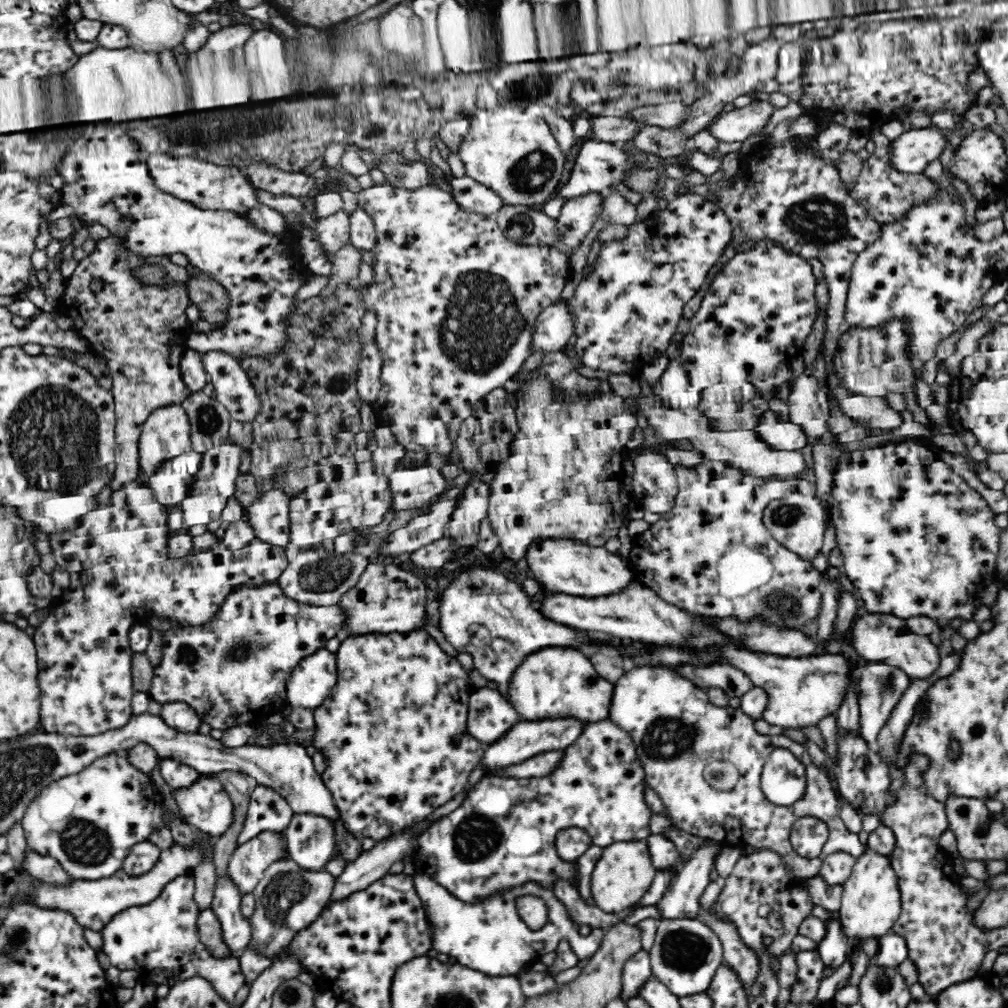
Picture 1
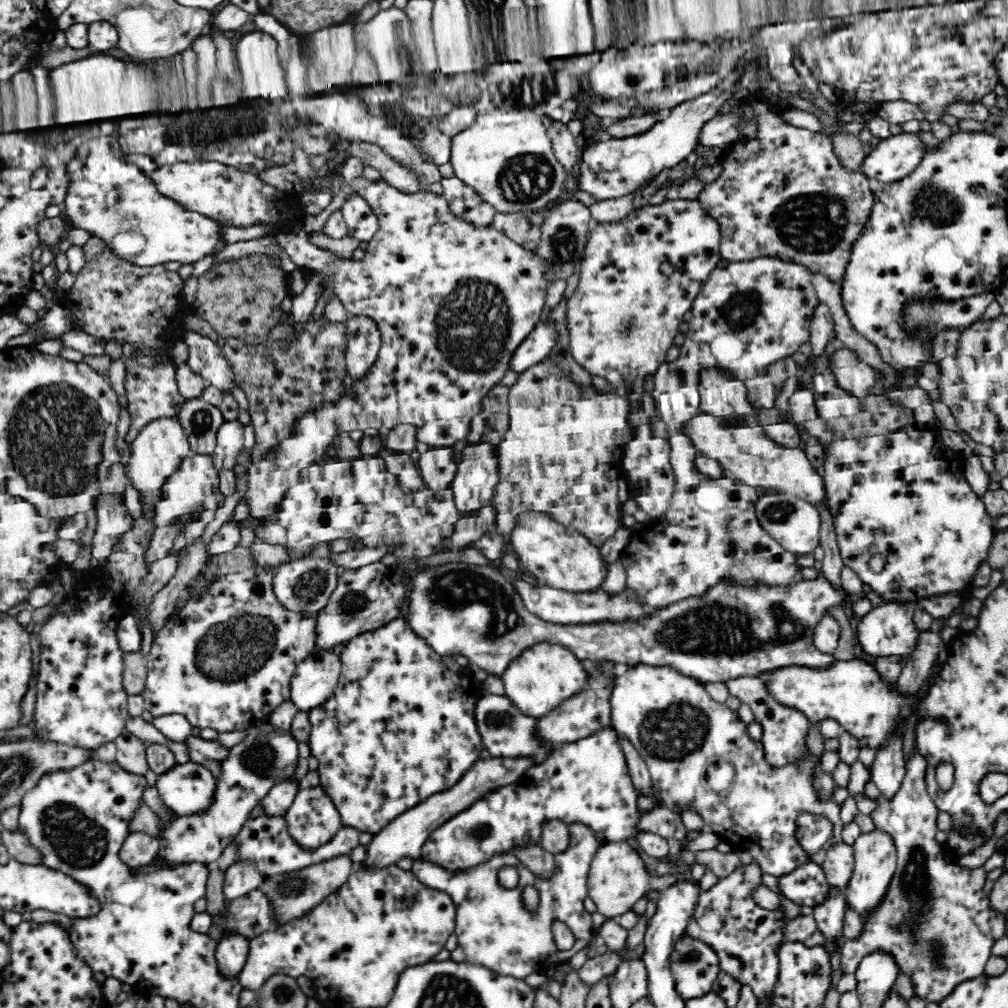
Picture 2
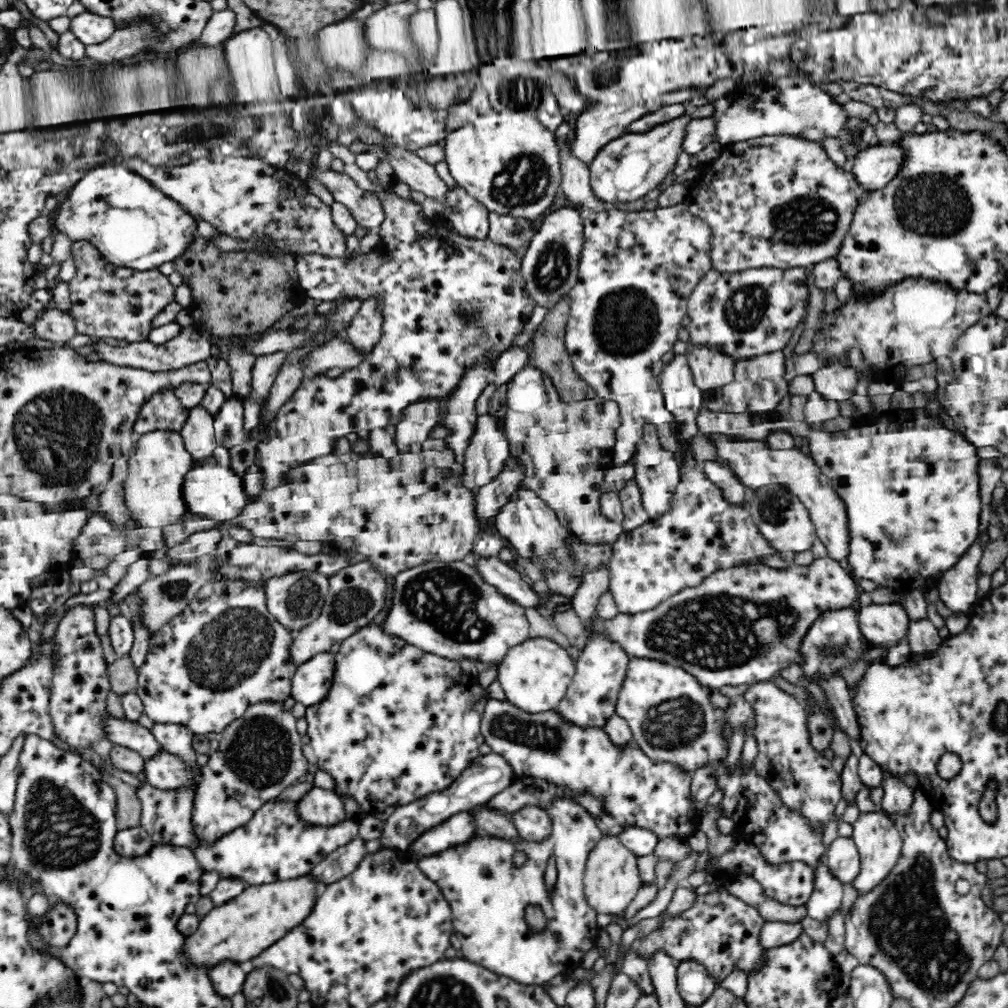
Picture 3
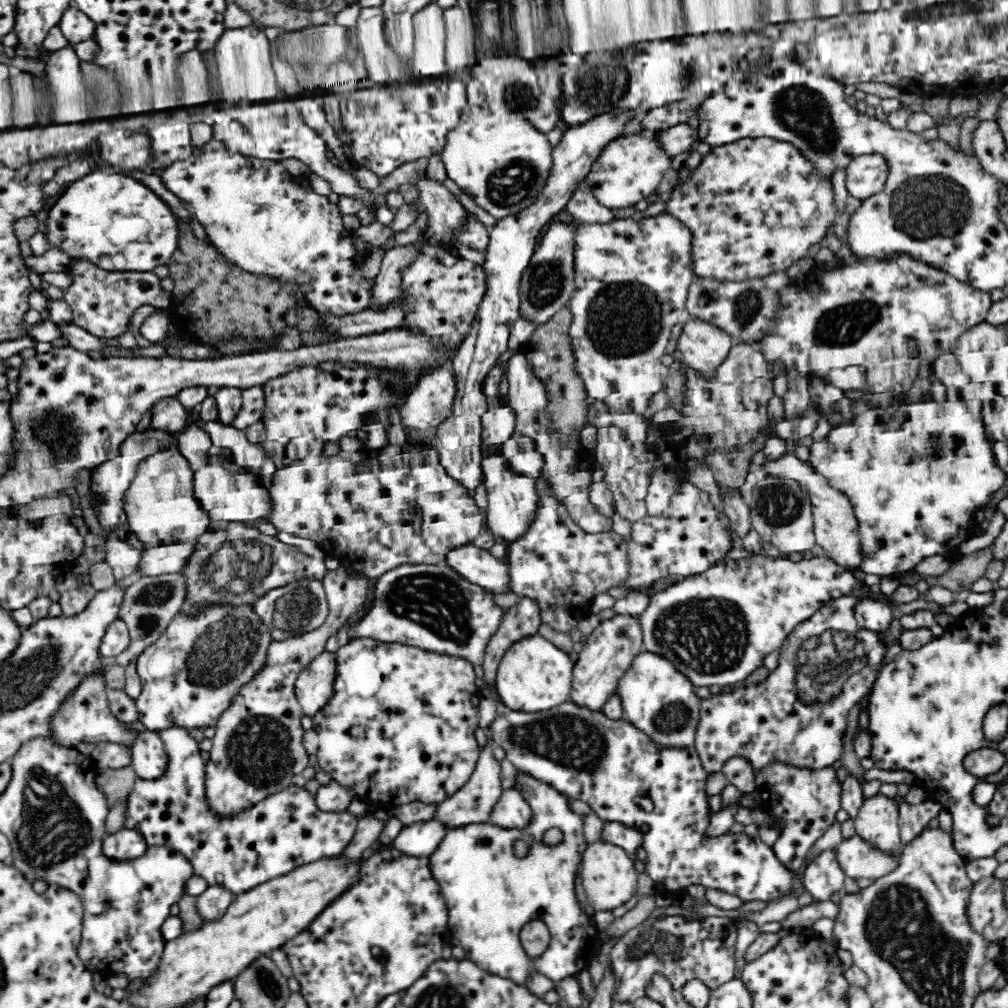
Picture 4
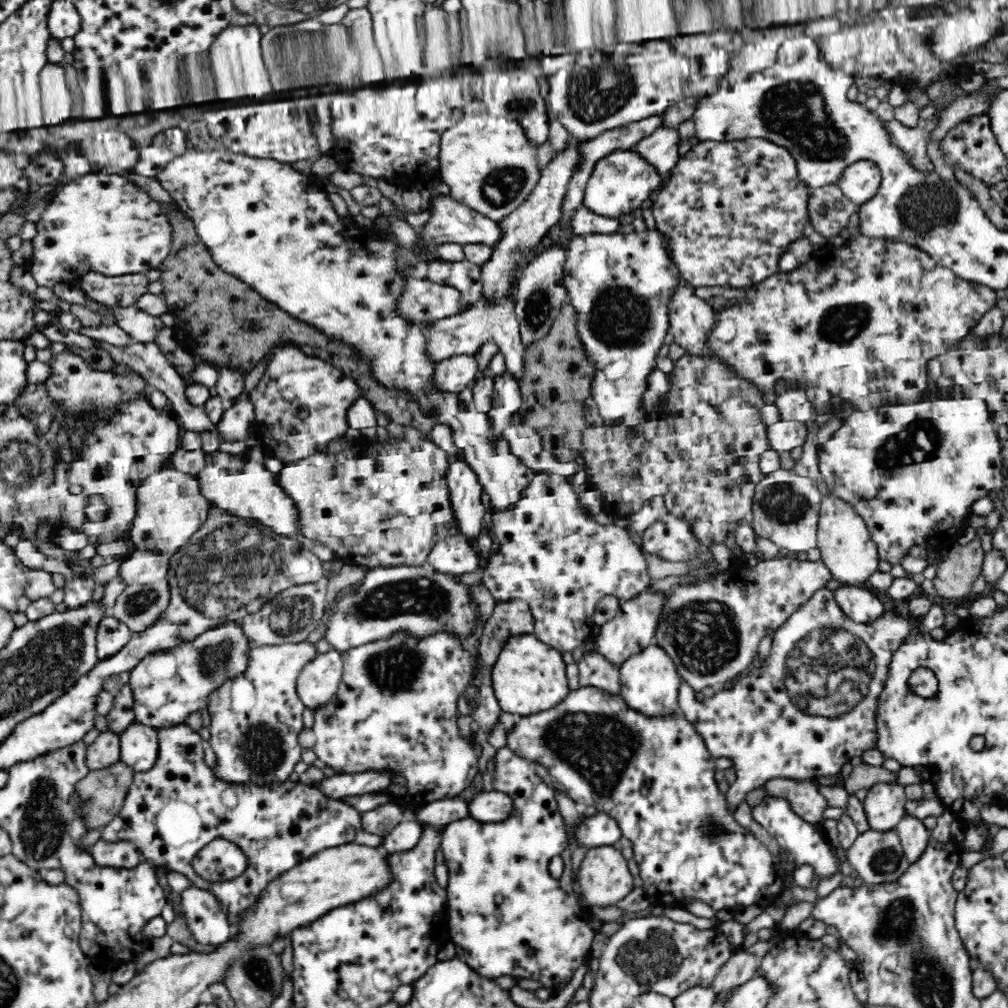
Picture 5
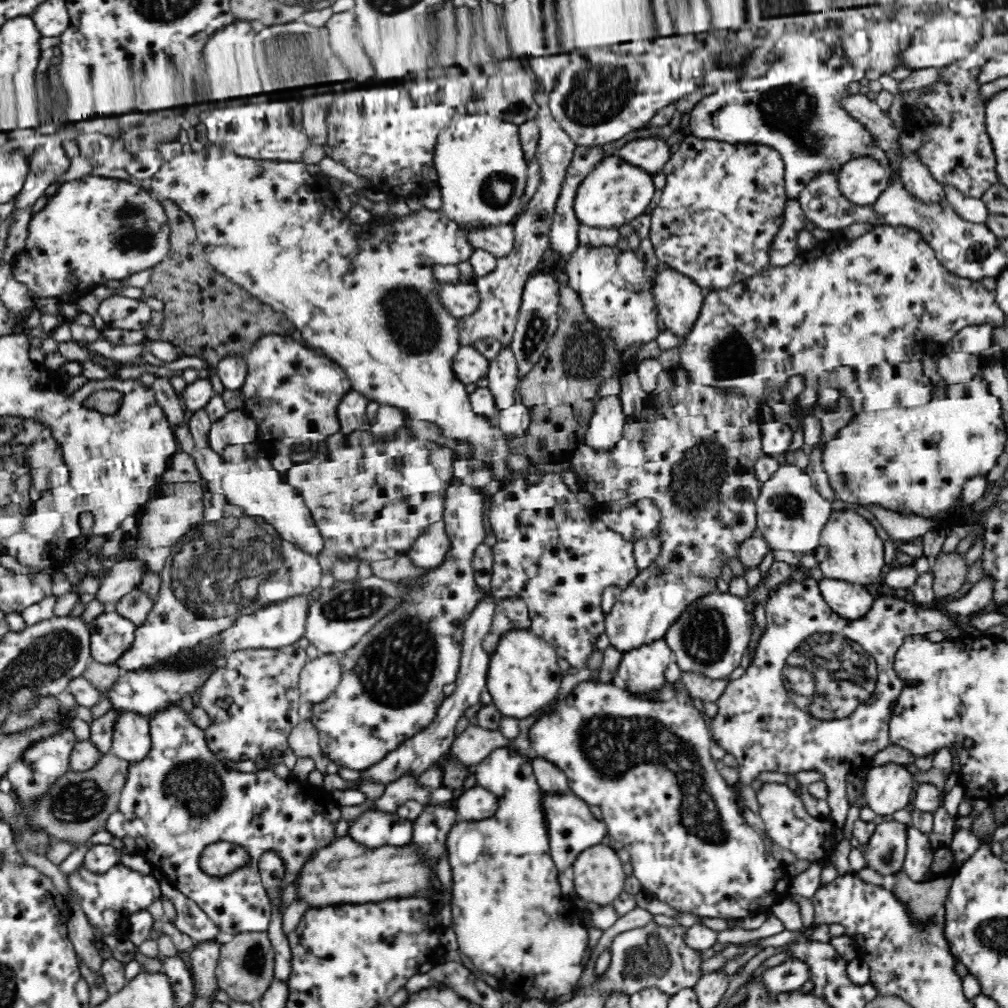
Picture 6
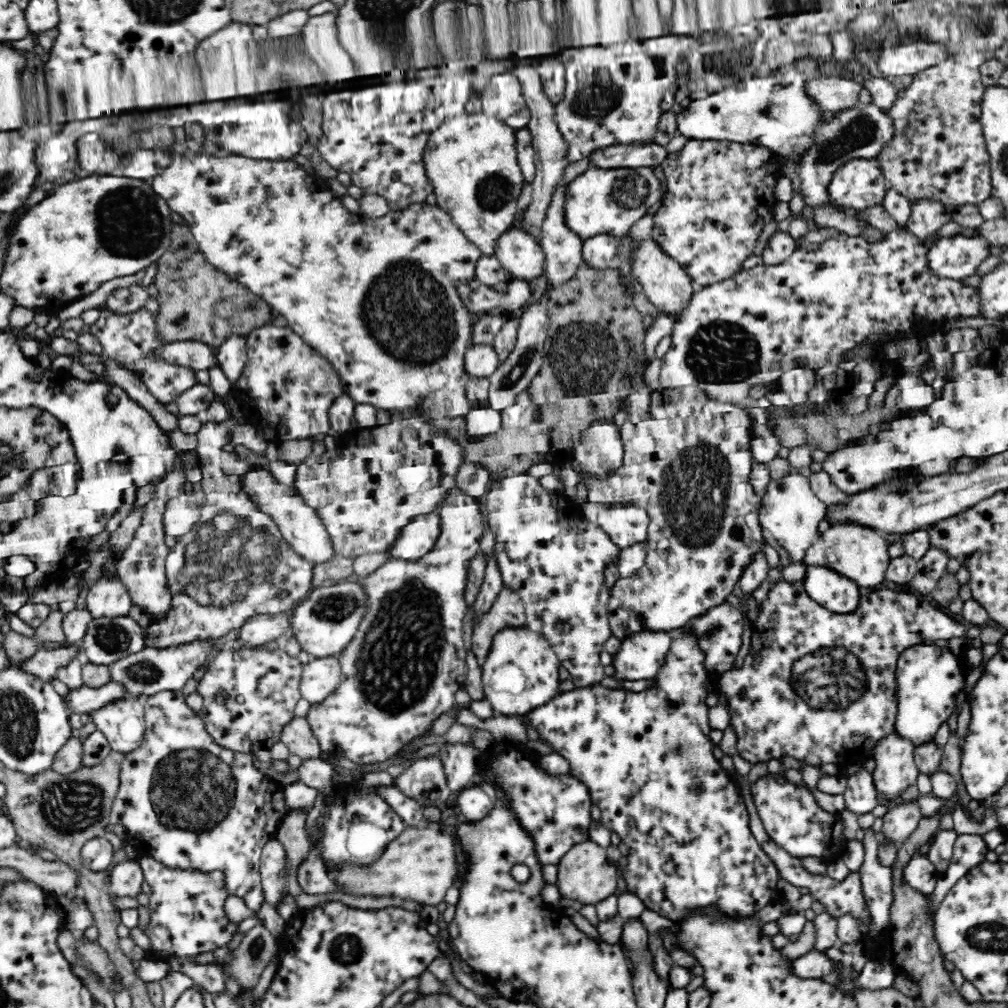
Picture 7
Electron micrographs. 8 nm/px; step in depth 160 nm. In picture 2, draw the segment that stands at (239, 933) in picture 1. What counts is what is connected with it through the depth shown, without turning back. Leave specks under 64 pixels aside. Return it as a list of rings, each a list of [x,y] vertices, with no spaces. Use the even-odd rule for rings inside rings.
[[[226,935],[217,942],[215,950],[216,963],[220,969],[220,975],[226,979],[239,978],[248,956],[249,942],[242,935]]]

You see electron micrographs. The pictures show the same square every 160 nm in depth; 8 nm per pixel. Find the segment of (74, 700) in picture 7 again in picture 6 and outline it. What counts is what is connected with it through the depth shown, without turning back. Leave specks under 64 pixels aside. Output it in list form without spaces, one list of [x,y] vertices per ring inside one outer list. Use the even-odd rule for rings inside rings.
[[[206,661],[193,669],[190,667],[187,669],[178,667],[176,669],[176,667],[162,665],[161,667],[150,666],[141,671],[123,671],[116,683],[108,691],[102,693],[101,697],[110,700],[110,708],[112,709],[137,712],[148,717],[150,714],[170,706],[172,702],[179,702],[183,697],[191,697],[195,690],[201,688],[204,682],[209,680],[208,676],[212,674],[215,665],[217,664]]]

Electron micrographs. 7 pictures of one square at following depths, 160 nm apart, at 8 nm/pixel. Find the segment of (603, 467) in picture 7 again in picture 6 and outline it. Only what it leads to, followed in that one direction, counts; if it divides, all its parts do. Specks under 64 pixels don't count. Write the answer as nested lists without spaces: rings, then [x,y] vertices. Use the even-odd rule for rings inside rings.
[[[618,395],[598,399],[588,430],[582,436],[582,444],[596,452],[609,453],[622,438],[626,420]]]

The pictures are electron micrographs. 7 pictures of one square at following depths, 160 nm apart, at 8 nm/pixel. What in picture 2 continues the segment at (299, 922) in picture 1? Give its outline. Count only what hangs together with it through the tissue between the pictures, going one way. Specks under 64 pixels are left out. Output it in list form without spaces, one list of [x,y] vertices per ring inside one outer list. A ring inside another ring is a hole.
[[[342,854],[342,856],[298,869],[296,872],[288,871],[264,878],[259,887],[261,892],[269,898],[271,906],[275,910],[277,924],[282,925],[292,918],[304,916],[308,910],[312,910],[316,904],[320,904],[324,898],[327,898],[328,894],[336,892],[346,882],[355,865],[350,854]]]

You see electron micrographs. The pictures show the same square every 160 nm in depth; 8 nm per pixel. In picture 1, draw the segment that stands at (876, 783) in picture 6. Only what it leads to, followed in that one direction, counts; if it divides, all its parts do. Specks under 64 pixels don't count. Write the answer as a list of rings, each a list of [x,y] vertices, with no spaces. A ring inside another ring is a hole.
[[[866,845],[866,850],[856,858],[851,875],[842,884],[841,907],[836,911],[839,917],[843,932],[847,936],[848,945],[851,945],[852,972],[846,980],[846,985],[858,986],[864,973],[868,968],[868,957],[858,946],[858,940],[862,938],[874,938],[890,933],[890,929],[898,914],[900,914],[900,889],[898,879],[891,859],[879,852],[874,852]]]

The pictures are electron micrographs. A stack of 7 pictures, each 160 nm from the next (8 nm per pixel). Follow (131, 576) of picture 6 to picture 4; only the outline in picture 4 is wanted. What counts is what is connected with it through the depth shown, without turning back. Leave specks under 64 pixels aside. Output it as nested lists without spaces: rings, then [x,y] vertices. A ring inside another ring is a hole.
[[[188,544],[167,545],[142,550],[137,571],[142,577],[180,573],[186,560],[193,554],[193,546]]]

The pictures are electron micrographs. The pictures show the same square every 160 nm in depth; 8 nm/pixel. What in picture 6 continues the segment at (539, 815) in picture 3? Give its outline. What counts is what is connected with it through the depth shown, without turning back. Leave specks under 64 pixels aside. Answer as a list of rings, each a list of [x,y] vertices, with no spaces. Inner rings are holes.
[[[469,784],[457,793],[452,806],[456,811],[456,823],[490,818],[498,810],[496,795],[478,784]]]

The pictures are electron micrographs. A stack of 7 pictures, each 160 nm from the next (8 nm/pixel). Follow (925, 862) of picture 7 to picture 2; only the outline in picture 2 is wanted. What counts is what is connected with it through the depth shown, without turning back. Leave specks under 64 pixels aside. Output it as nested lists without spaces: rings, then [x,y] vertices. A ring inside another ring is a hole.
[[[902,735],[877,750],[871,768],[871,780],[880,791],[880,796],[891,799],[900,790],[904,780],[906,761],[902,755]]]

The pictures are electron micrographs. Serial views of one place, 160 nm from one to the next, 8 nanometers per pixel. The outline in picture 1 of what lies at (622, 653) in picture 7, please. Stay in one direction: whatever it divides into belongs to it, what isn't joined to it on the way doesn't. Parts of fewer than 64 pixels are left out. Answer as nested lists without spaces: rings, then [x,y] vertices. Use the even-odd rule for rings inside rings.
[[[629,665],[627,671],[615,683],[615,694],[609,709],[609,719],[632,737],[632,743],[634,743],[636,754],[642,763],[647,784],[662,799],[666,812],[676,828],[702,839],[710,838],[712,841],[728,842],[730,846],[741,849],[752,846],[753,852],[762,849],[772,850],[774,853],[778,853],[780,859],[786,863],[788,873],[795,874],[796,877],[802,879],[819,874],[824,858],[830,854],[841,850],[841,852],[859,858],[860,854],[866,850],[866,845],[860,843],[858,835],[850,832],[842,820],[838,796],[832,788],[828,774],[816,767],[804,745],[794,743],[789,747],[789,751],[804,765],[804,771],[806,771],[804,796],[790,806],[778,806],[770,802],[761,789],[761,774],[768,755],[775,749],[771,736],[756,732],[755,721],[744,714],[742,709],[732,708],[729,704],[723,707],[714,705],[702,688],[698,688],[684,676],[676,674],[674,670],[650,668],[650,666],[632,670]],[[710,758],[712,760],[728,760],[738,766],[740,780],[732,790],[728,790],[728,792],[716,790],[702,778],[702,768],[706,766],[706,762]],[[800,816],[815,816],[826,822],[830,829],[830,836],[824,844],[820,856],[816,858],[801,857],[789,841],[793,823]]]

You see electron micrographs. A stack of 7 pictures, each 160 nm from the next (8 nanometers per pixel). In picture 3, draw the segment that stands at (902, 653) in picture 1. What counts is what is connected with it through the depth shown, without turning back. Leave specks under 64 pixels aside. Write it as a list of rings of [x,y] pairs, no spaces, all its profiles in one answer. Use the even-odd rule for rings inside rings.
[[[899,602],[859,606],[860,631],[874,645],[891,647],[906,637],[911,619]]]

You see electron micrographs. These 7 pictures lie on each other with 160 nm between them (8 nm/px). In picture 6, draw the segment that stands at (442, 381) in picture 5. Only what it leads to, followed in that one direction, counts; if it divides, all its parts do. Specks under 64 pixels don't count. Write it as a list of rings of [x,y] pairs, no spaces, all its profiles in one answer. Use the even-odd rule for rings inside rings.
[[[466,344],[461,346],[453,361],[453,369],[460,382],[471,388],[478,379],[487,378],[490,360],[478,353],[476,348]]]

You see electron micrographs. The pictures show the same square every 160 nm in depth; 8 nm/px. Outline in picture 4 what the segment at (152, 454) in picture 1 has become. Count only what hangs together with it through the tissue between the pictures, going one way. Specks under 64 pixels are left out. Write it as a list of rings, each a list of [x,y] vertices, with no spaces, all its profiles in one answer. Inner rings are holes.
[[[176,447],[157,452],[140,462],[136,476],[130,483],[131,487],[124,493],[124,510],[129,530],[136,535],[136,540],[140,541],[144,550],[176,544],[194,546],[198,536],[207,531],[211,520],[201,502],[195,497],[194,474],[195,472],[188,465],[188,459],[184,458]]]

